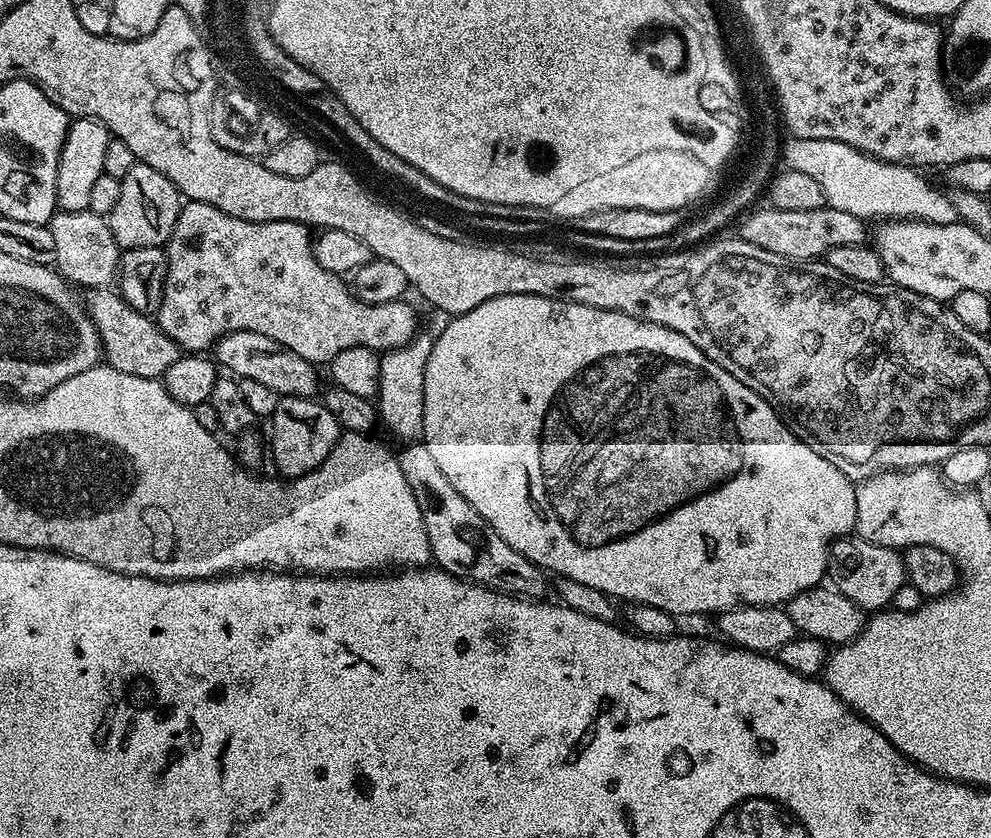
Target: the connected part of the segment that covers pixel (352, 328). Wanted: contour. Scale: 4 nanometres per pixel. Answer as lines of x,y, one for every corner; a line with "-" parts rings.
197,200
187,201
181,207
178,214
178,222
174,226
172,236
166,245
168,269
166,270
166,282
164,283
162,302
154,314
157,326
170,338
174,338
176,345
188,354
207,353
215,345
217,340
220,340
223,336
231,332
254,330
254,334
266,334
266,338
274,338
274,342
282,342
282,346
294,350
294,354
298,354
298,358
306,358
306,362
310,362
314,366
321,366
320,364
324,364
324,366
331,365
332,360
338,358
338,354
342,354
342,350
350,350
350,346
375,348
381,354
391,352
393,348
400,348
403,344
407,344
416,335
418,331
416,312
410,305
404,304
405,301
403,299
386,302
385,304
367,304
366,302
362,302
357,298
355,291
349,285
348,288
344,285
346,283
345,277
336,276
330,270
324,270
322,266
318,266
318,258
314,258
314,254
312,253
313,243
314,236
307,224
286,222
285,220
246,222
242,218
234,218
230,214
218,210
213,204
198,202

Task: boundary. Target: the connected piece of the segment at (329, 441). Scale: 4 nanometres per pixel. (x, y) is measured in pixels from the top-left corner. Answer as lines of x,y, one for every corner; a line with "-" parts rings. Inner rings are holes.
307,396
281,398
270,418
270,424
272,424
270,458
272,454
272,460
280,471
277,473
284,478
304,476
310,470
322,466
322,462
326,462
330,450
334,450
342,435
342,429
334,414
330,414
330,410
326,410
326,406
319,399

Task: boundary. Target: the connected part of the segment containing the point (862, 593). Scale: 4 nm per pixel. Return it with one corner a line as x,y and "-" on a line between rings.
856,534
837,539
831,545
827,575
830,577
831,587
846,594
850,602
854,602
868,614
887,609
894,593
898,591
898,586
906,582
904,557
897,549
871,544
868,540
861,540

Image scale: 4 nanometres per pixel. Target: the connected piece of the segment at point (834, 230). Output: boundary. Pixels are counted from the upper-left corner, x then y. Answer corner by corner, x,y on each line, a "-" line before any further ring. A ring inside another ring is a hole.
771,206
763,207
749,211
739,221
738,236
754,246
762,246
762,250
770,250
770,254
782,254
782,258
791,260
818,260
827,257
834,246
865,243
865,221
859,220
854,214
846,214
846,210
834,210
827,206
818,210
778,210

